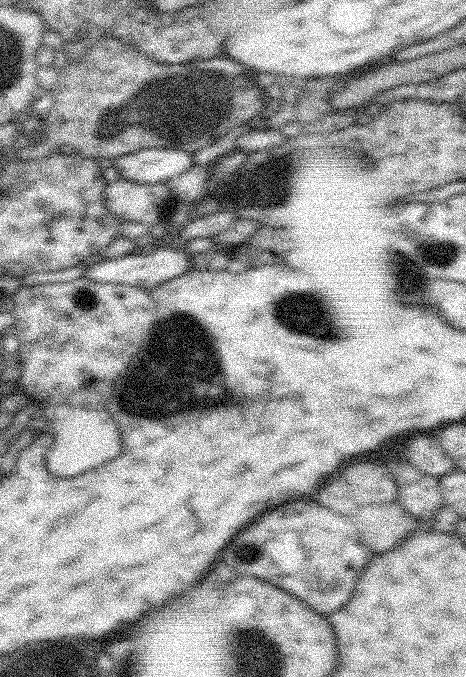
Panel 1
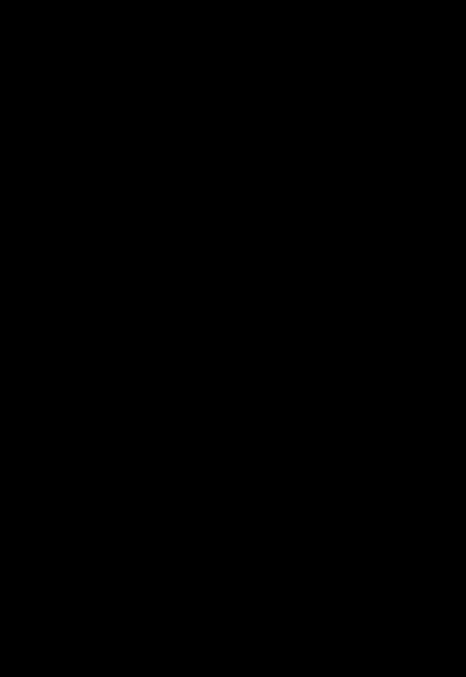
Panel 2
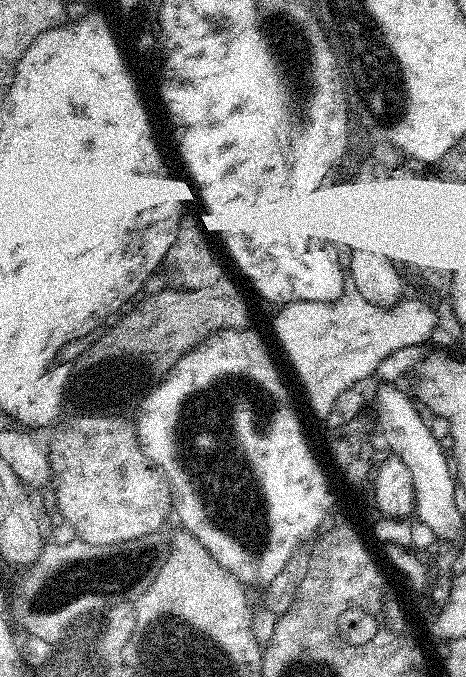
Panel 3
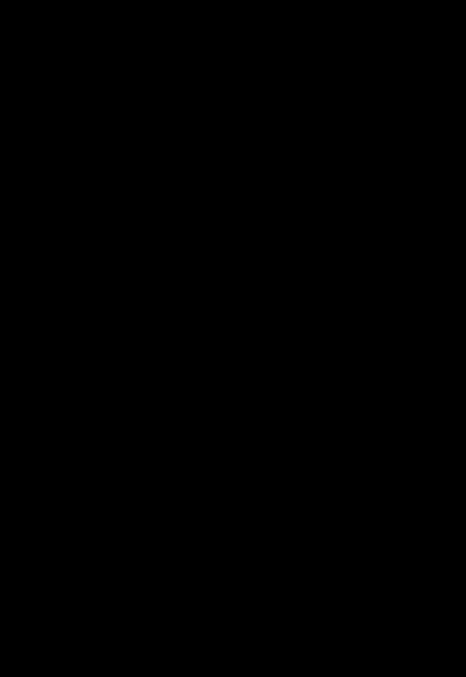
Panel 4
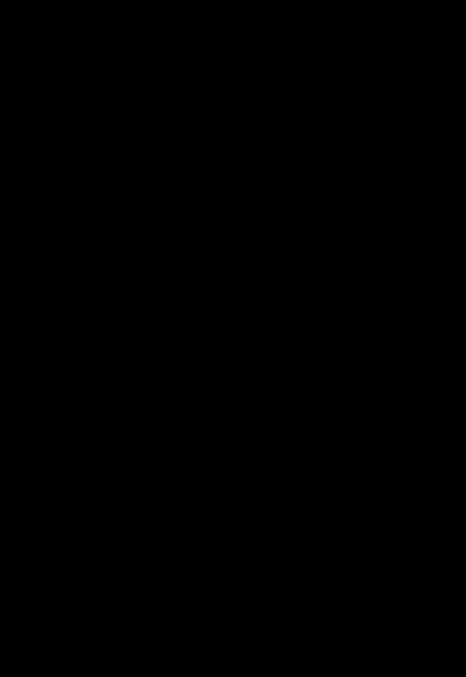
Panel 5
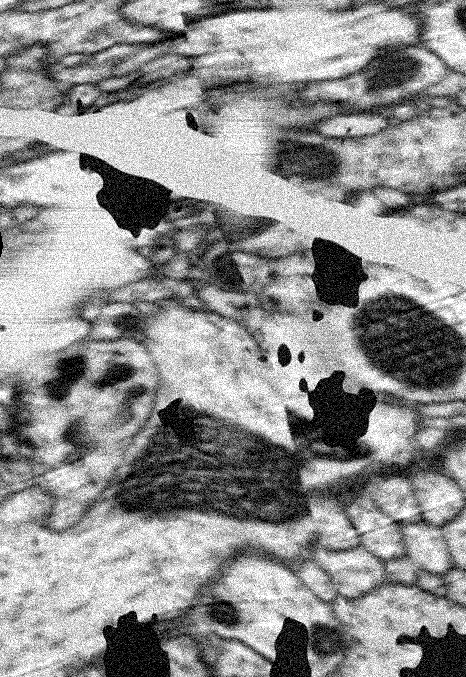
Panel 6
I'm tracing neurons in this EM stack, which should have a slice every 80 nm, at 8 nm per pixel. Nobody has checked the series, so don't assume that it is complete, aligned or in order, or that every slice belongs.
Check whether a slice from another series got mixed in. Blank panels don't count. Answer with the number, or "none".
3

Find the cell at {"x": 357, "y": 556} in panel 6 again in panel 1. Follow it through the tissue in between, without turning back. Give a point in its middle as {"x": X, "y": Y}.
{"x": 384, "y": 527}

